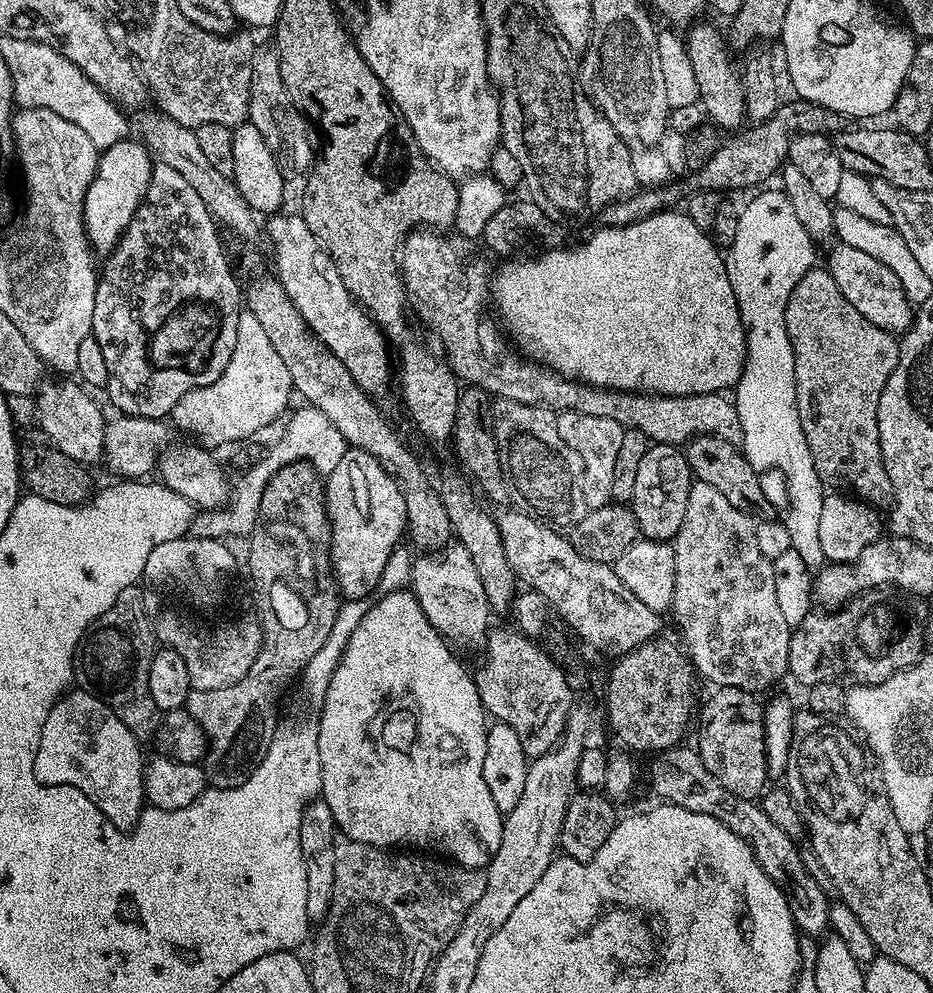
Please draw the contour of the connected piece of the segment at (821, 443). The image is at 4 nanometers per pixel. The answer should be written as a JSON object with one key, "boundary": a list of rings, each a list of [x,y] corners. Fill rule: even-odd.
{"boundary":[[[813,266],[800,279],[798,286],[794,286],[794,294],[790,294],[790,302],[786,306],[786,330],[794,350],[798,418],[814,458],[814,470],[829,489],[843,490],[877,510],[883,509],[883,504],[891,505],[892,483],[878,438],[878,398],[882,398],[882,390],[898,366],[900,346],[897,337],[874,326],[874,322],[866,322],[866,318],[862,318],[846,298],[842,298],[838,282],[834,282],[824,266]]]}

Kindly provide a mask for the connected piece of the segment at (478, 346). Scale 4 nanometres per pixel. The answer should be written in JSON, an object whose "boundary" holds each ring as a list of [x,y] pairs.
{"boundary":[[[413,230],[404,237],[402,251],[398,263],[404,281],[407,299],[417,308],[416,316],[436,335],[438,343],[444,347],[443,359],[448,361],[457,381],[468,386],[475,386],[481,393],[493,392],[501,396],[504,402],[513,404],[538,404],[547,406],[557,413],[577,412],[578,414],[594,414],[594,418],[610,418],[627,429],[636,429],[645,437],[657,444],[683,445],[694,436],[721,436],[726,442],[737,446],[743,445],[742,418],[738,418],[738,410],[727,395],[719,392],[703,392],[693,396],[658,396],[649,393],[622,392],[611,388],[593,388],[590,384],[581,384],[578,380],[570,380],[567,376],[558,376],[545,370],[541,365],[525,358],[514,350],[509,337],[498,327],[497,321],[488,317],[490,308],[490,288],[484,284],[476,284],[476,276],[472,273],[472,248],[470,240],[461,234],[444,236],[440,230]]]}

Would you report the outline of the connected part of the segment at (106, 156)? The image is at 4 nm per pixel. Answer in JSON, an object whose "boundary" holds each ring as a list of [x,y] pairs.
{"boundary":[[[125,138],[100,152],[100,165],[96,168],[96,177],[92,179],[90,190],[86,190],[84,203],[84,228],[88,231],[89,244],[97,253],[111,253],[126,226],[130,226],[144,200],[153,163],[148,149],[136,138]]]}

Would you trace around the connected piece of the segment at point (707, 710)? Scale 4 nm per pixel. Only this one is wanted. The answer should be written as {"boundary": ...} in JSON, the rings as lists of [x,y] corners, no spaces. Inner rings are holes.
{"boundary":[[[717,687],[698,712],[700,744],[698,751],[706,769],[718,782],[740,798],[756,800],[770,784],[764,737],[764,704],[741,688]]]}

